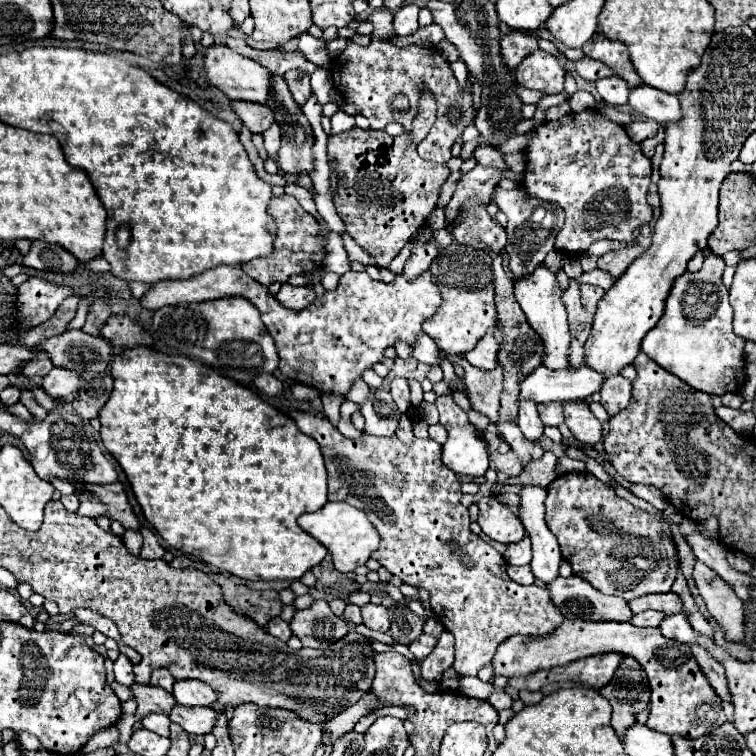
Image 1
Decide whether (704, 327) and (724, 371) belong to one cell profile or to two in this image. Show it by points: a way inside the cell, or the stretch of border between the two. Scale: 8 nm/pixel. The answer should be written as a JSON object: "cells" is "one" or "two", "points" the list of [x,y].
{"cells":"one","points":[[704,350]]}

